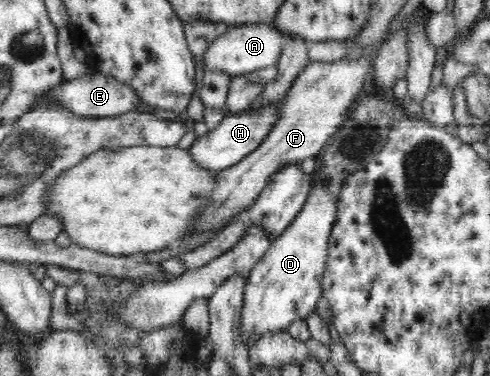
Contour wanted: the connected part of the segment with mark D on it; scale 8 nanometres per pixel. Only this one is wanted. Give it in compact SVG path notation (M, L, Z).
M314 177L313 186L311 192L309 192L309 198L304 207L301 207L300 213L297 214L297 220L293 220L293 224L289 224L289 228L285 228L285 232L277 238L275 241L271 241L269 250L265 253L265 256L253 266L244 290L244 304L241 310L241 335L245 339L245 345L248 348L248 342L253 339L258 339L262 334L276 333L277 331L287 330L288 326L293 324L295 321L305 321L306 318L313 312L315 312L317 302L322 297L322 280L325 272L326 262L328 261L328 248L330 235L337 219L337 207L338 207L338 196L334 196L334 193L330 188L326 188L322 182L319 182L319 177Z

